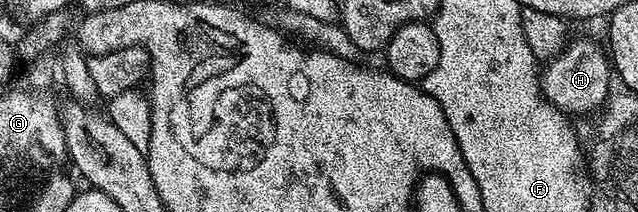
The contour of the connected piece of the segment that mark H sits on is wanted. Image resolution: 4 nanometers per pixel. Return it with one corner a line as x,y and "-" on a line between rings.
577,39
558,52
544,64
541,80
541,94
546,101
564,111
566,116
585,115
588,111
600,112
610,98
609,75
611,79
611,59
597,43
589,39

